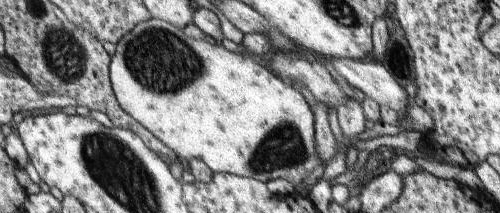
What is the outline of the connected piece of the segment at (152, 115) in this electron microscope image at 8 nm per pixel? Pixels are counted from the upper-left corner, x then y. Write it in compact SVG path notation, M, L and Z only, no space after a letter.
M151 18L146 22L140 23L138 27L134 29L134 31L129 32L126 36L123 36L122 40L117 42L117 51L113 54L111 58L111 84L114 85L114 96L118 98L118 104L122 106L122 109L125 110L126 113L129 113L134 120L137 120L139 124L141 124L144 128L147 128L149 132L151 132L154 136L157 136L159 140L163 142L165 145L169 145L171 150L177 154L177 157L182 162L187 162L189 160L197 158L201 160L212 172L223 172L235 174L236 176L241 176L242 178L251 178L252 180L259 180L263 183L266 183L270 180L275 180L277 178L282 178L288 180L292 183L296 192L299 192L301 195L305 196L305 190L307 188L312 188L323 176L324 169L320 168L319 165L322 163L326 165L327 162L323 162L319 156L317 156L317 144L315 144L315 128L314 128L314 114L311 112L310 105L306 101L305 97L295 89L291 83L283 81L277 75L275 75L267 66L262 66L263 64L259 64L255 57L252 57L251 54L248 54L246 51L243 53L239 52L231 52L227 50L220 42L216 42L216 44L211 44L211 42L206 42L201 38L195 39L187 36L181 28L176 28L174 25L168 24L166 21Z

